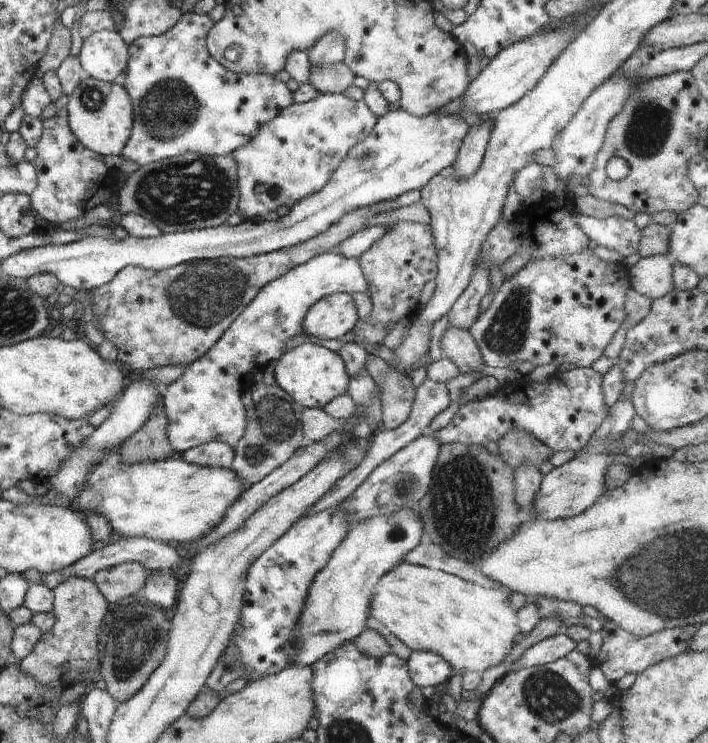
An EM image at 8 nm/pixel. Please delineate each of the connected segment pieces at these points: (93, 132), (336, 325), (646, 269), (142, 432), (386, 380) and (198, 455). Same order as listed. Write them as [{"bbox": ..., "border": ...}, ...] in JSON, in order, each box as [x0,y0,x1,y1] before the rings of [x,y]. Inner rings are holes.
[{"bbox":[66,73,134,157],"border":[[[84,73],[66,107],[70,130],[88,150],[103,157],[122,155],[134,122],[132,101],[123,86],[102,82]]]},{"bbox":[302,293,358,340],"border":[[[332,293],[310,307],[302,320],[302,328],[304,334],[318,339],[333,340],[352,331],[358,321],[352,295]]]},{"bbox":[631,255,674,299],"border":[[[666,255],[642,257],[631,269],[631,288],[648,298],[658,299],[673,289],[674,262]]]},{"bbox":[119,398,175,464],"border":[[[158,398],[152,414],[140,430],[130,434],[119,446],[120,462],[136,464],[146,460],[164,460],[170,458],[175,450],[167,437],[166,410],[163,398]]]},{"bbox":[366,353,415,430],"border":[[[369,353],[366,370],[376,383],[382,408],[382,424],[386,430],[398,428],[412,412],[415,387],[411,377],[398,372],[382,358]]]},{"bbox":[182,441,234,470],"border":[[[214,441],[189,448],[182,454],[182,460],[188,464],[196,464],[196,466],[232,470],[234,456],[233,447],[225,442]]]}]

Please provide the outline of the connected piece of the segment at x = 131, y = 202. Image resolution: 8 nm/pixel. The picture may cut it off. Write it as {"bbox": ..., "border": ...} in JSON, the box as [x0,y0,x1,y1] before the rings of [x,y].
{"bbox":[113,152,239,233],"border":[[[194,152],[182,153],[176,157],[168,157],[154,161],[129,174],[123,188],[118,190],[118,212],[113,216],[114,222],[119,222],[124,214],[138,214],[153,222],[162,233],[186,232],[202,230],[226,224],[231,214],[239,208],[238,164],[232,155],[210,156]]]}

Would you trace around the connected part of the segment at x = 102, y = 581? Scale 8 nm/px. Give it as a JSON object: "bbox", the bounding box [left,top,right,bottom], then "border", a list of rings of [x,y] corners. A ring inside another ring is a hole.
{"bbox":[91,562,147,604],"border":[[[126,562],[99,570],[91,579],[104,598],[114,604],[141,593],[147,574],[146,568],[140,562]]]}

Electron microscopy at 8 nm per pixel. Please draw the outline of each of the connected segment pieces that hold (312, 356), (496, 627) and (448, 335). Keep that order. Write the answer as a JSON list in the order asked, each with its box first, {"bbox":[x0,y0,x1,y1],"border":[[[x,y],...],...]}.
[{"bbox":[274,342,349,409],"border":[[[310,342],[286,350],[278,359],[274,378],[275,384],[303,408],[323,409],[340,394],[346,394],[349,387],[349,374],[342,357],[320,344]]]},{"bbox":[370,562,520,674],"border":[[[404,562],[398,563],[374,586],[370,616],[382,622],[390,630],[390,634],[394,634],[410,650],[435,652],[454,670],[474,671],[480,674],[492,666],[502,664],[508,652],[516,644],[515,637],[520,634],[518,612],[510,605],[510,597],[482,588],[478,584],[472,584],[453,574],[430,570],[417,564],[404,564]]]},{"bbox":[442,325,486,373],"border":[[[448,325],[442,336],[442,354],[454,362],[461,373],[479,372],[486,366],[474,338],[468,330]]]}]

